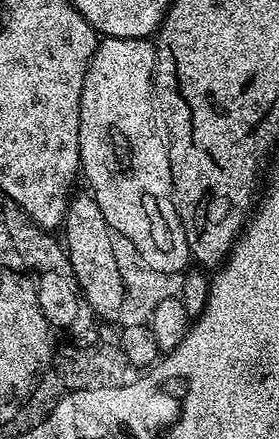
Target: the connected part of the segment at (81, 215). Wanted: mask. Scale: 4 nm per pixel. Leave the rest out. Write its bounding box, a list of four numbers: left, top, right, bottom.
[62,193,124,319]

